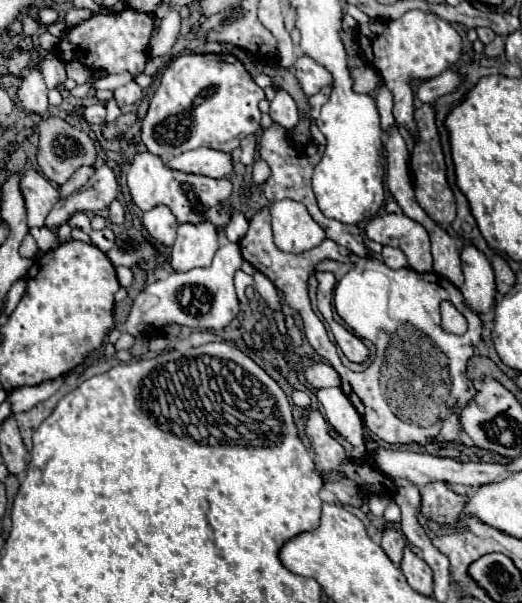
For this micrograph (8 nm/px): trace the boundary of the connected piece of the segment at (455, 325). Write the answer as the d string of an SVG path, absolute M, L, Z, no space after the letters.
M443 302L443 304L441 304L441 316L443 316L441 326L443 326L447 332L453 332L453 334L465 334L465 332L467 332L467 322L465 322L465 318L455 310L455 306L453 306L451 302Z

